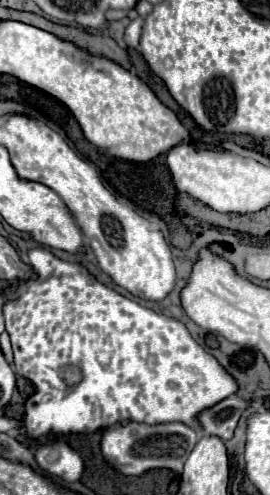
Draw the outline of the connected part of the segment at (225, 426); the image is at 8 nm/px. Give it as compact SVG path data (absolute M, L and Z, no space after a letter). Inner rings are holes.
M232 395L228 399L220 401L218 405L214 405L212 409L202 411L200 423L202 423L204 435L216 435L224 441L232 439L232 435L238 427L238 421L246 409L248 409L248 403L244 399L240 399L238 395Z

